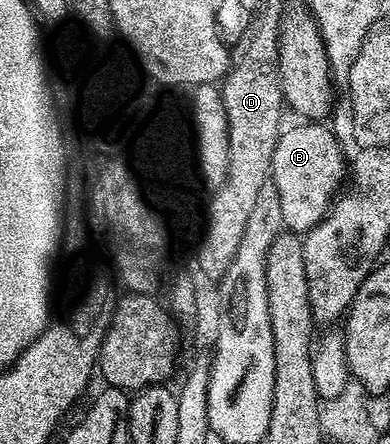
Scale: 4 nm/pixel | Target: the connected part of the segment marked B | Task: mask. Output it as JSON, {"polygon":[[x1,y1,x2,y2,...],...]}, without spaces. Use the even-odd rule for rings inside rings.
{"polygon":[[298,122,295,128,287,127,279,135,272,162,270,163,270,174,274,180,277,191,280,194,281,213,285,227,294,234,305,234,311,232,314,227,322,221,326,213,330,211,348,176,348,165,346,155,342,153,342,147,334,136,333,127,322,122]]}

